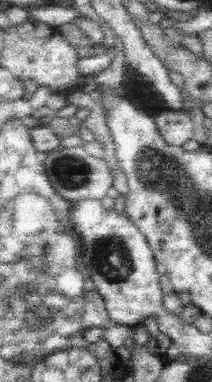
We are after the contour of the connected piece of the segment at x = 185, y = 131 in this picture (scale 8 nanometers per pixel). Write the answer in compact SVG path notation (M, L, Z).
M169 109L162 111L157 116L153 116L153 121L162 138L171 145L180 147L194 134L192 119L184 110L180 112Z

